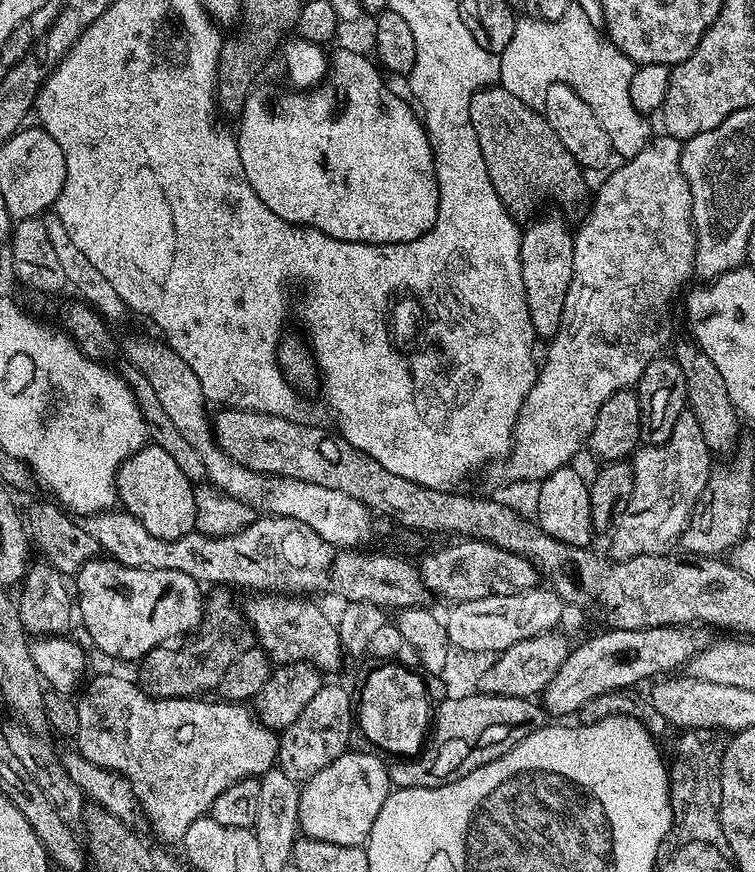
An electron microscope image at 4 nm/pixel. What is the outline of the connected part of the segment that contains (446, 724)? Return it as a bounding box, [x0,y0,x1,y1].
[388,696,546,788]

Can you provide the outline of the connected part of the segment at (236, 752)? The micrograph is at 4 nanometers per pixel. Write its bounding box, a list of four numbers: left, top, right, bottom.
[74,675,280,841]

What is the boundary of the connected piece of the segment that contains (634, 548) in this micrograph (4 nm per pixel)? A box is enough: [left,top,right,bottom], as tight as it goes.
[611,410,714,560]

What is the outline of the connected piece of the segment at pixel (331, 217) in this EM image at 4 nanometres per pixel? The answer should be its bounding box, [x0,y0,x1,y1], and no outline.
[235,48,440,244]

